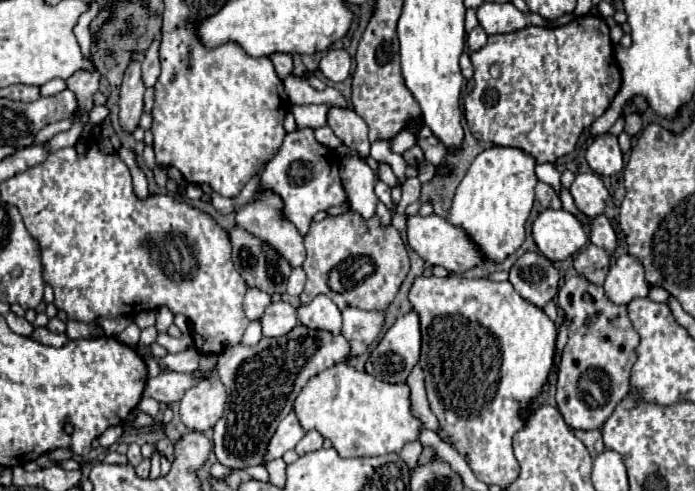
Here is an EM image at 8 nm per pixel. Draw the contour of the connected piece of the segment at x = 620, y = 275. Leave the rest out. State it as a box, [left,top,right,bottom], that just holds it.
[604,256,650,304]

